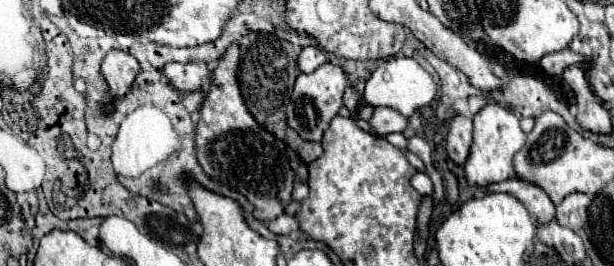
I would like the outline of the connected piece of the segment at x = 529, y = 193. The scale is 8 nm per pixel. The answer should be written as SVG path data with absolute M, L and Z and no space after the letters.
M510 178L510 180L500 182L500 184L490 184L488 192L508 192L508 194L514 194L526 206L530 216L534 216L540 224L548 224L556 216L554 204L548 198L548 194L542 188L538 188L534 184L528 184L524 180Z

